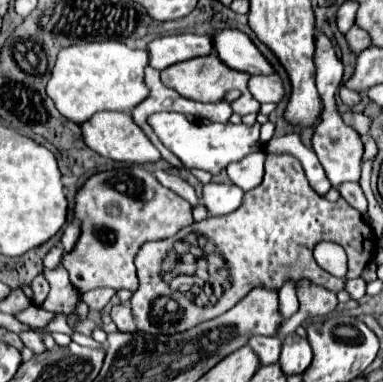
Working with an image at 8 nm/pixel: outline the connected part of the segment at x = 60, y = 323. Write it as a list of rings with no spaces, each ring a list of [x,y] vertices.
[[[58,314],[58,316],[56,316],[56,320],[54,320],[54,322],[50,322],[50,324],[44,328],[44,332],[46,332],[46,334],[62,332],[62,334],[68,334],[68,336],[71,336],[73,333],[72,328],[66,324],[66,316],[62,316],[62,314]]]

